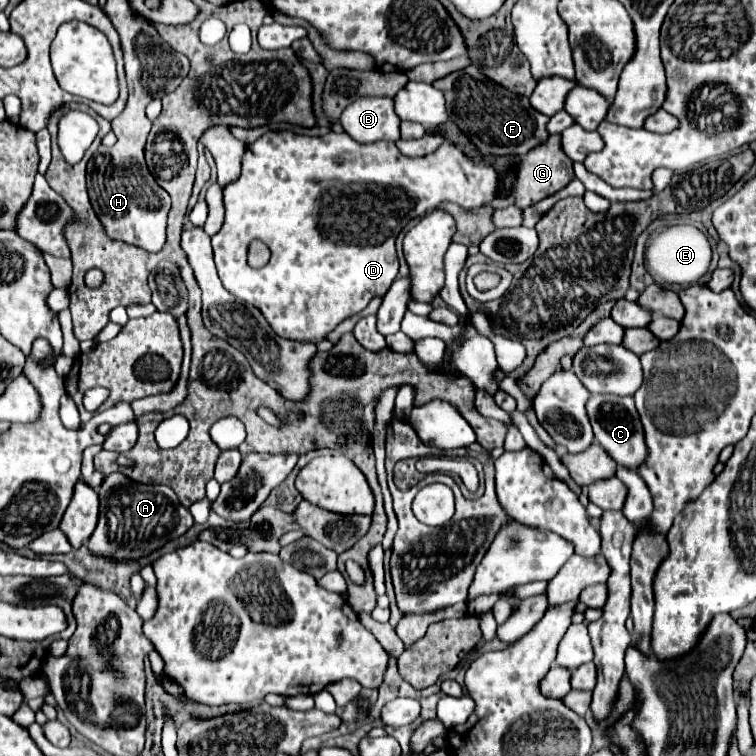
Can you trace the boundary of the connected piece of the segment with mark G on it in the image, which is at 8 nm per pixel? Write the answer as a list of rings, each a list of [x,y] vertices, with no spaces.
[[[551,135],[547,139],[547,143],[541,143],[539,147],[531,149],[521,159],[521,165],[519,165],[519,171],[517,171],[517,181],[515,181],[513,191],[511,191],[513,197],[517,199],[517,207],[525,209],[529,205],[535,205],[541,199],[553,195],[555,191],[567,187],[569,181],[575,177],[573,167],[569,167],[569,163],[573,165],[573,161],[569,161],[569,157],[561,149],[561,135]]]

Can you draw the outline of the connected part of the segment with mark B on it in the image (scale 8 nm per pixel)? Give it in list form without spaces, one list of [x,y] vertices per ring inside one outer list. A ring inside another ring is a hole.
[[[363,97],[355,99],[341,115],[343,129],[359,143],[371,141],[397,141],[401,137],[401,119],[395,115],[391,97]]]

